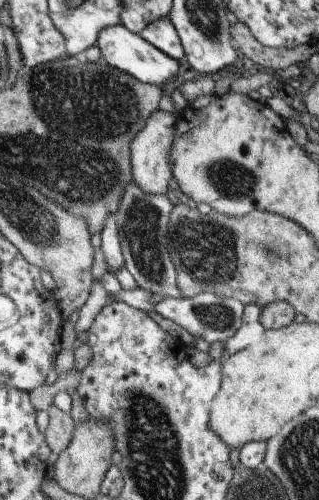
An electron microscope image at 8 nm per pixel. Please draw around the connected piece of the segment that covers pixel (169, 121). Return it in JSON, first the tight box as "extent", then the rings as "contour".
{"extent":[130,108,177,195],"contour":[[[159,108],[156,109],[152,115],[148,116],[144,128],[142,128],[130,143],[132,180],[145,193],[164,195],[168,190],[169,180],[172,178],[169,156],[171,155],[171,146],[177,119],[170,112]]]}

